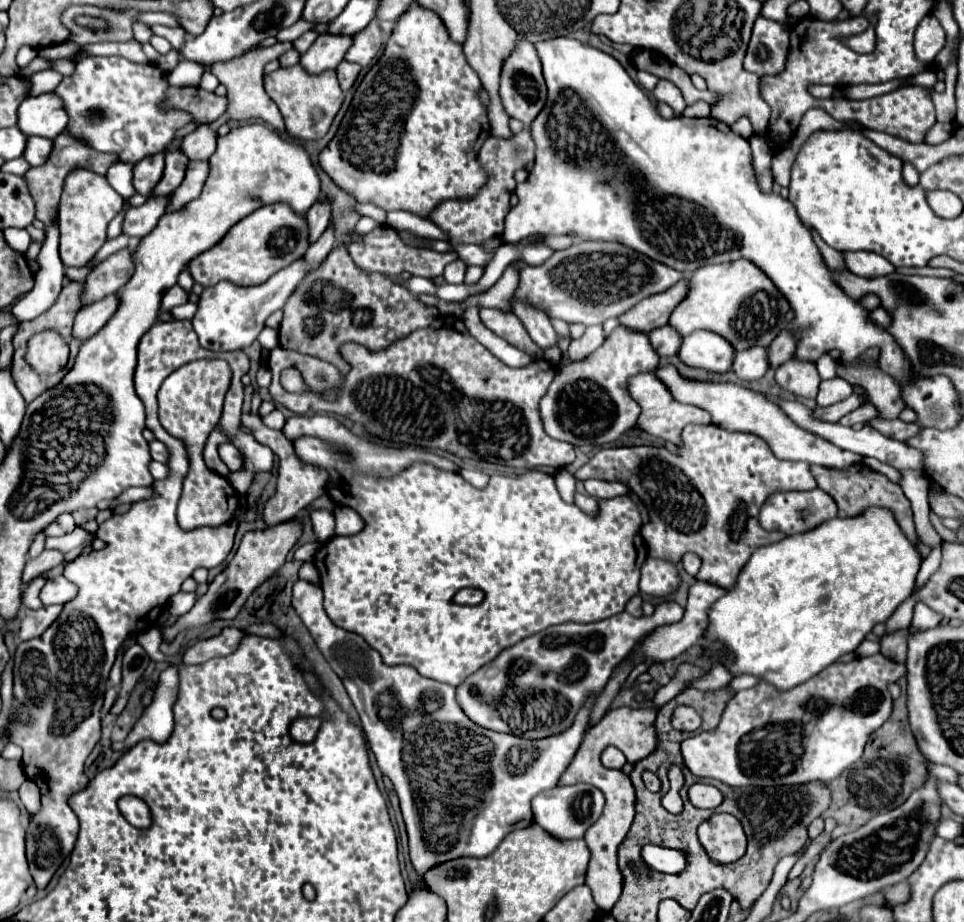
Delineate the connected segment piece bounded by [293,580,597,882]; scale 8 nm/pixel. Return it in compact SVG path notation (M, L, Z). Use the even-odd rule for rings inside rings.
M297 580L293 586L293 608L301 616L311 636L315 638L319 650L327 658L333 672L343 680L351 702L359 712L361 726L369 740L371 752L375 754L381 772L387 774L395 786L395 792L401 800L407 834L409 834L409 858L421 882L427 870L447 860L455 860L461 856L483 858L491 854L509 832L517 828L527 828L533 822L531 800L539 792L555 788L561 774L571 764L577 748L583 742L583 734L589 728L589 714L591 714L589 710L595 704L597 694L587 698L585 706L581 706L581 710L577 712L571 728L551 738L527 740L503 732L493 732L481 728L479 724L471 722L465 716L465 712L455 700L455 690L451 686L433 682L429 678L421 678L411 666L385 666L381 662L381 656L373 648L369 648L361 636L335 626L323 610L323 592L319 586L307 580ZM413 794L429 794L429 796L435 794L439 802L435 802L435 806L427 806L423 800L421 806L413 798Z

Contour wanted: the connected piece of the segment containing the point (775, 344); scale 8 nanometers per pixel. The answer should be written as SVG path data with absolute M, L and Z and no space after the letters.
M783 328L769 346L769 362L771 362L771 366L775 368L775 366L791 360L795 348L797 348L797 336L791 330Z

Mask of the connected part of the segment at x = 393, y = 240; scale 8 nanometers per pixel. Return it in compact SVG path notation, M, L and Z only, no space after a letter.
M377 226L373 232L365 234L365 242L355 242L349 246L349 254L355 262L357 268L361 268L367 274L379 272L383 276L399 276L401 272L409 272L413 276L423 276L423 278L437 278L443 274L443 268L457 260L453 254L439 254L433 250L413 250L405 242L401 242L399 234L391 226Z

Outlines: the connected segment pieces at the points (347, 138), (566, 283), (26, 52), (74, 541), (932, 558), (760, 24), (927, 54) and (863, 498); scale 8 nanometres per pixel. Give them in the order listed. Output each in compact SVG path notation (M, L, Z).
M413 4L399 20L395 26L395 32L391 34L383 56L379 58L379 62L375 62L375 66L365 74L363 82L359 84L355 98L335 134L335 138L329 142L329 146L319 154L319 164L321 168L345 190L349 192L353 198L361 198L361 202L375 202L377 206L381 206L383 210L405 210L411 214L417 214L421 218L429 218L429 214L445 200L467 200L473 198L481 186L487 184L485 176L485 168L479 164L479 148L483 146L483 142L491 136L491 128L489 128L489 118L487 118L487 108L483 106L481 98L479 98L479 90L481 90L481 78L477 76L477 72L467 64L463 48L461 46L453 46L453 42L449 42L449 34L445 34L445 26L441 26L441 20L437 18L437 14L429 14L429 10L421 10L421 6Z
M577 242L567 250L559 250L545 262L545 266L525 266L521 270L521 282L515 292L513 300L525 300L541 310L547 310L553 318L561 318L565 322L579 322L585 326L591 324L603 324L607 318L621 316L631 306L641 302L647 296L665 292L673 284L677 284L683 278L681 272L661 266L661 262L653 262L651 258L645 258L645 254L637 254L635 250L629 250L627 246L615 244L615 242Z
M23 46L23 48L19 50L19 54L17 54L17 66L19 66L19 68L25 68L35 56L37 56L37 50L35 50L35 48Z
M75 528L73 532L65 534L61 537L47 537L45 540L45 546L49 550L59 550L59 552L69 552L73 548L77 548L79 544L83 544L83 540L89 536L89 532L81 530L81 528Z
M941 546L933 548L933 550L931 550L931 554L923 560L921 570L919 570L919 576L917 576L917 586L925 584L925 582L929 580L929 576L939 568L939 564L941 564Z
M759 16L745 56L745 68L755 74L781 74L789 52L787 24Z
M927 14L919 22L915 32L917 58L923 62L933 62L935 56L943 50L943 46L945 46L945 30L941 28L939 20L934 15Z
M853 464L847 468L825 468L825 466L811 466L813 478L817 480L817 486L821 490L825 490L827 494L831 494L839 506L839 516L841 518L849 518L849 516L857 516L861 514L865 508L871 506L881 506L881 508L889 508L895 514L897 524L901 526L901 530L905 532L905 536L917 544L917 534L915 534L915 524L913 524L913 512L911 512L911 504L905 498L903 490L899 488L899 484L891 482L887 476L873 472L869 466L865 464Z

